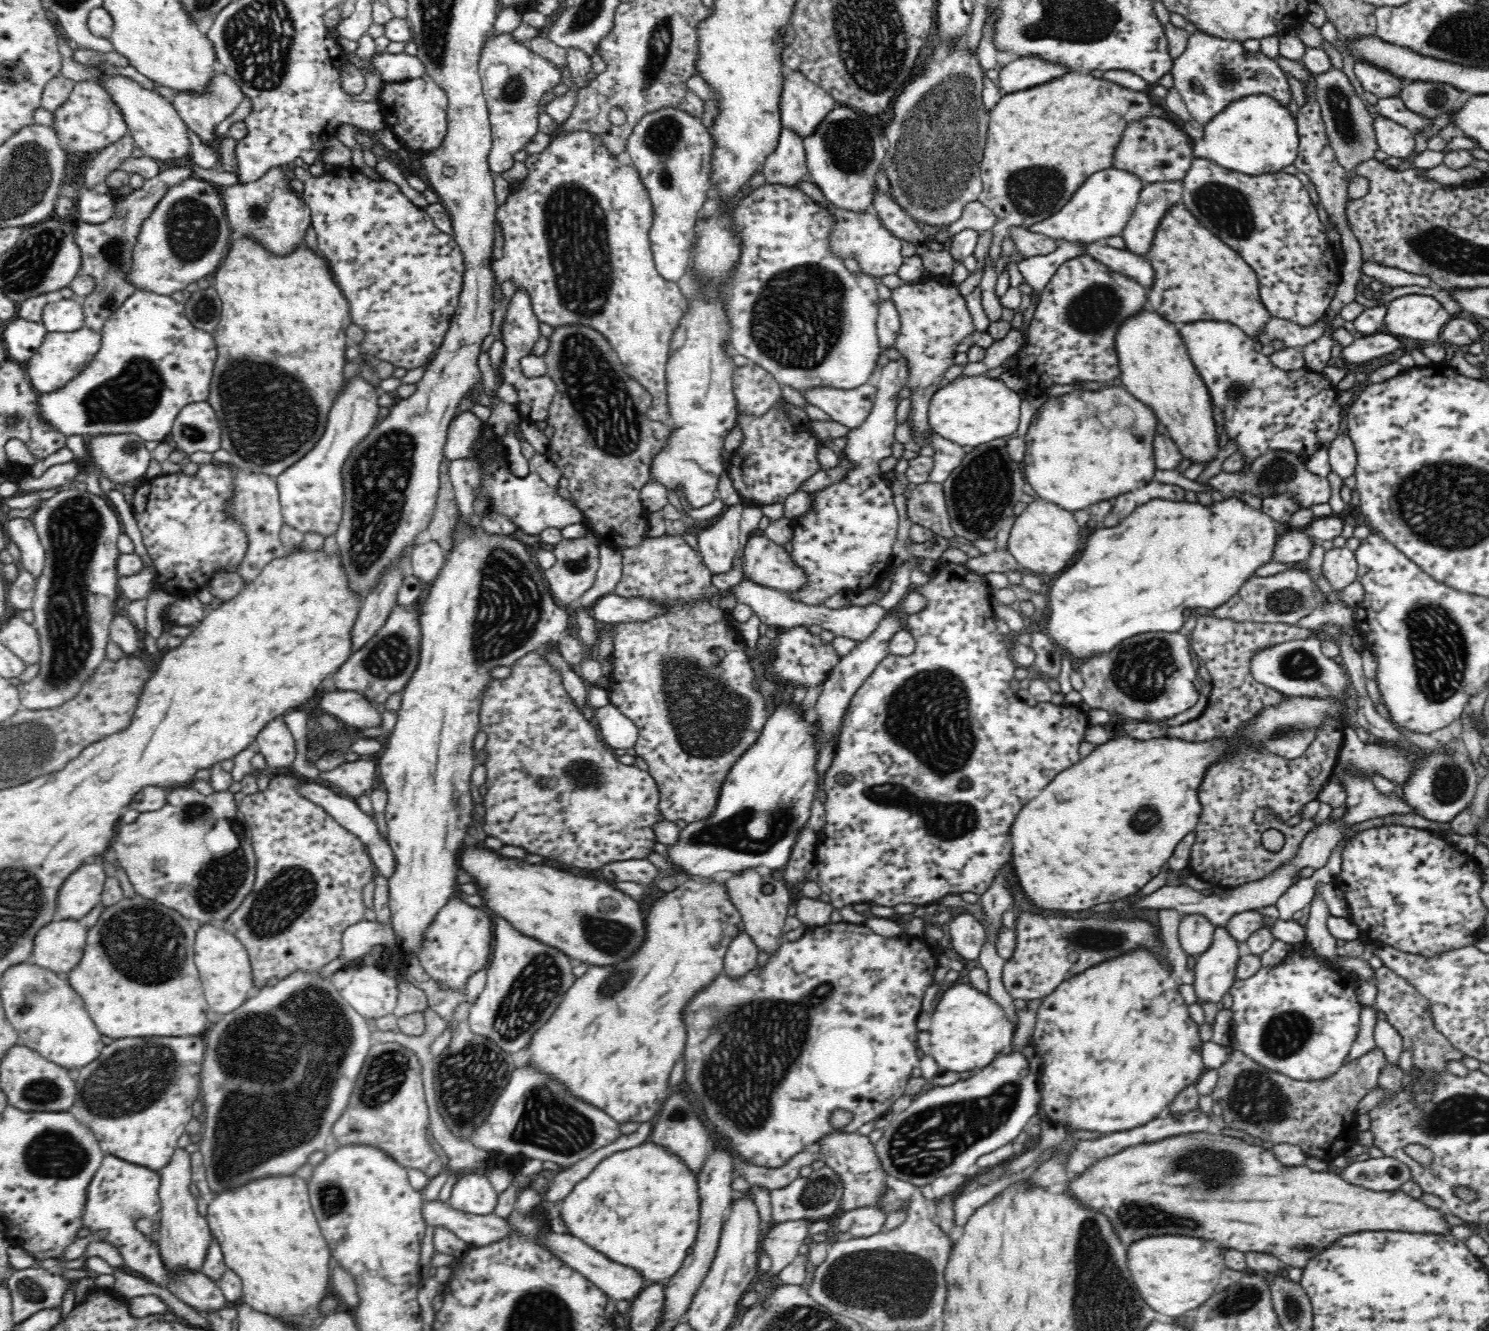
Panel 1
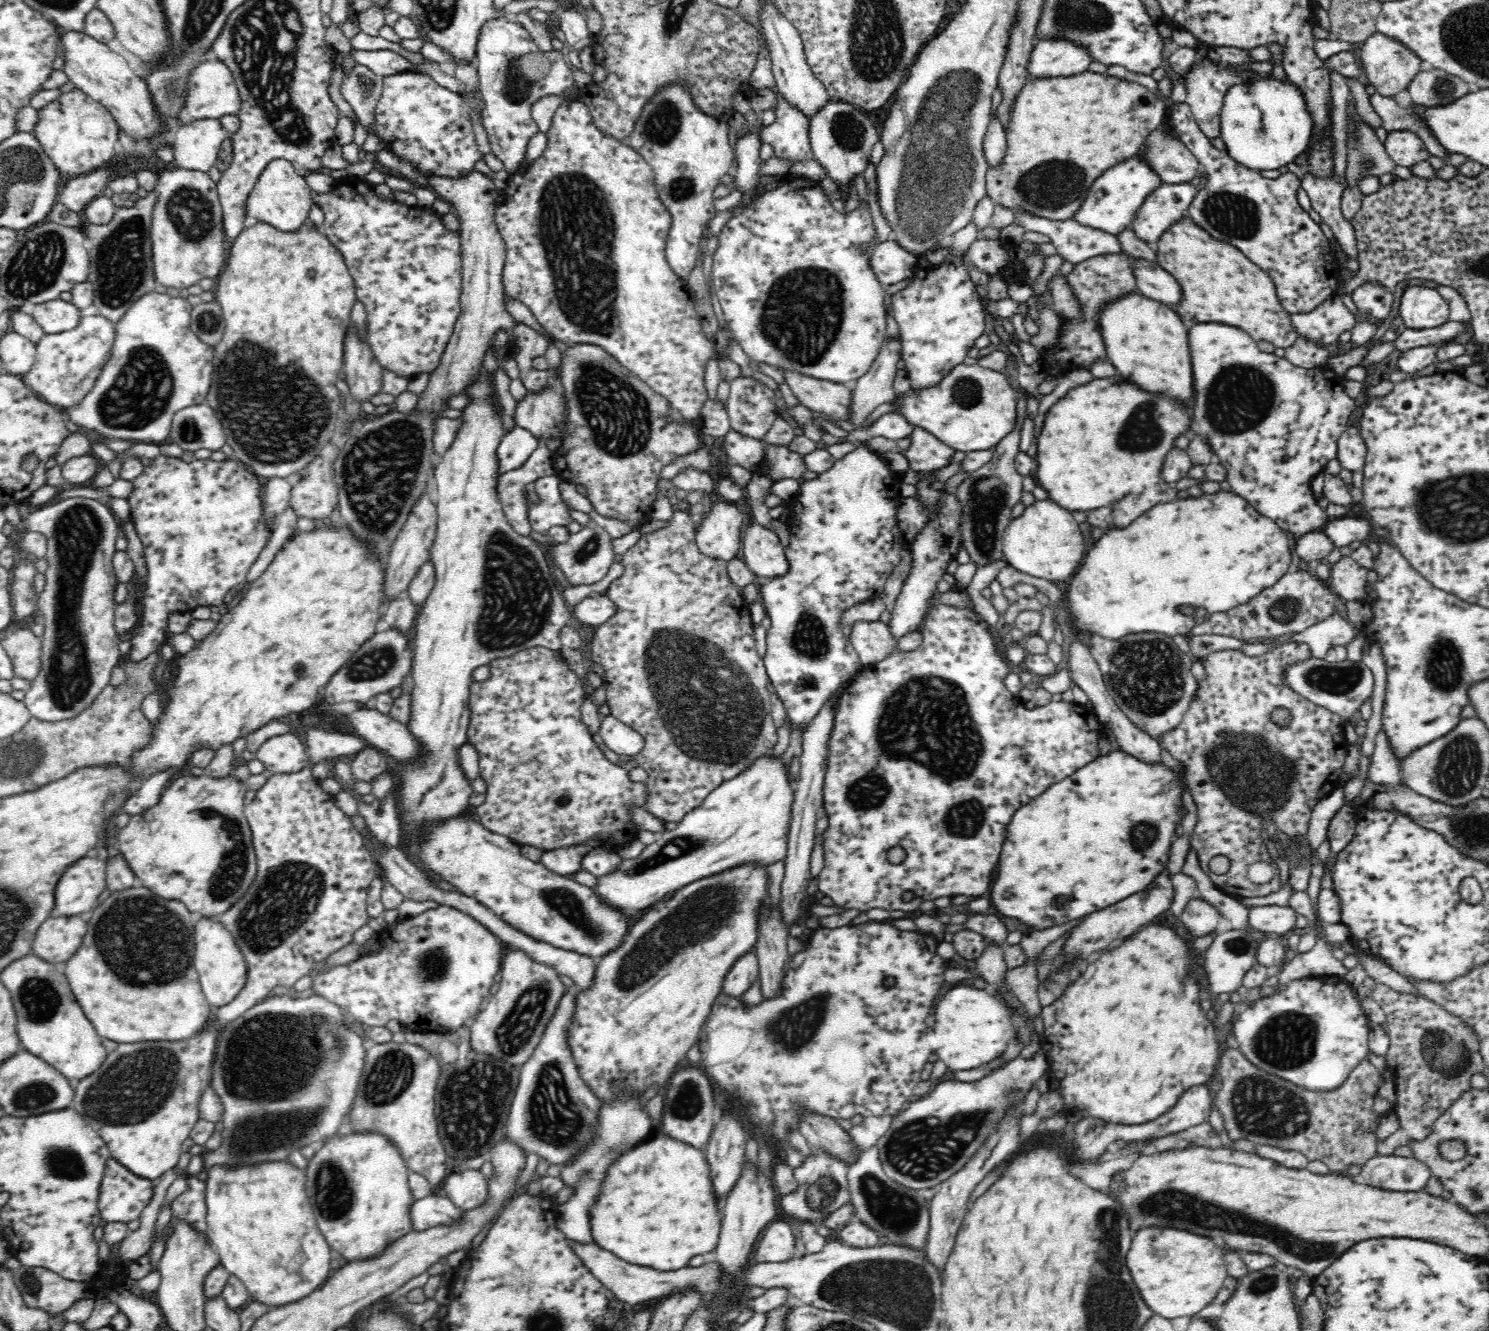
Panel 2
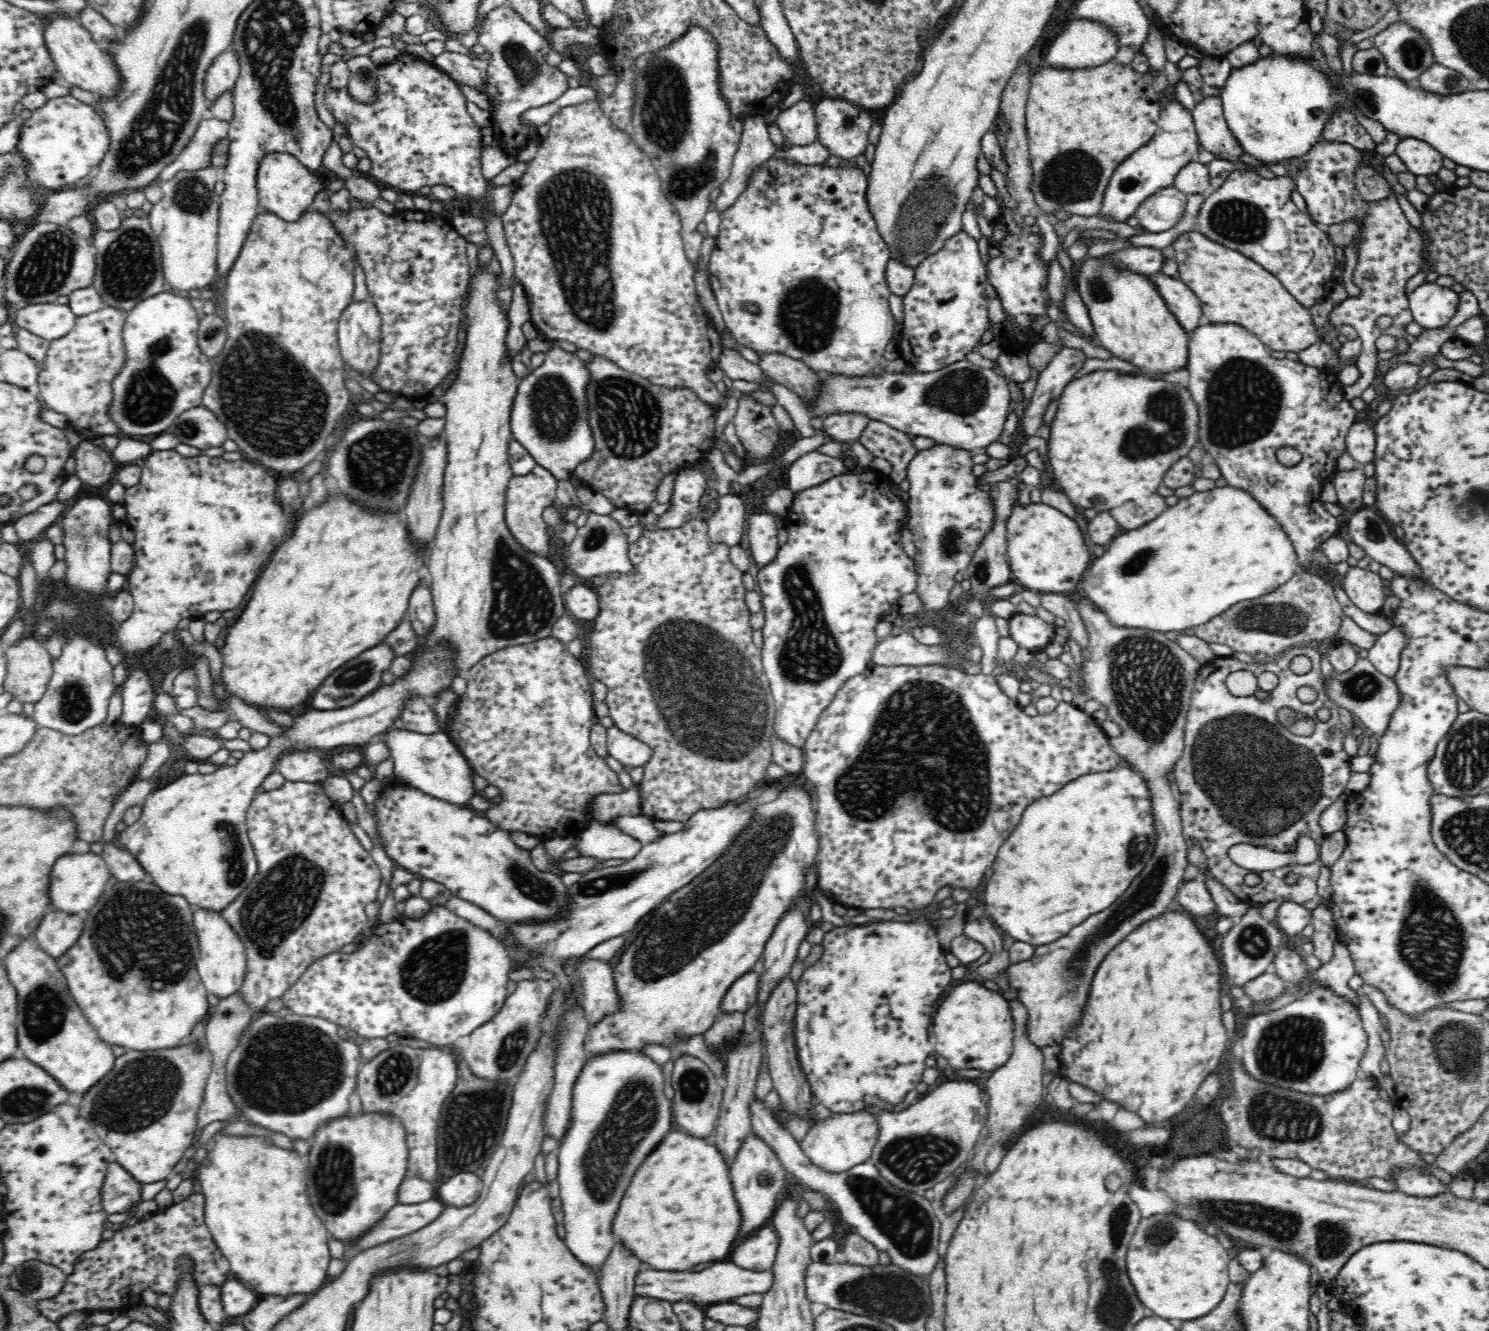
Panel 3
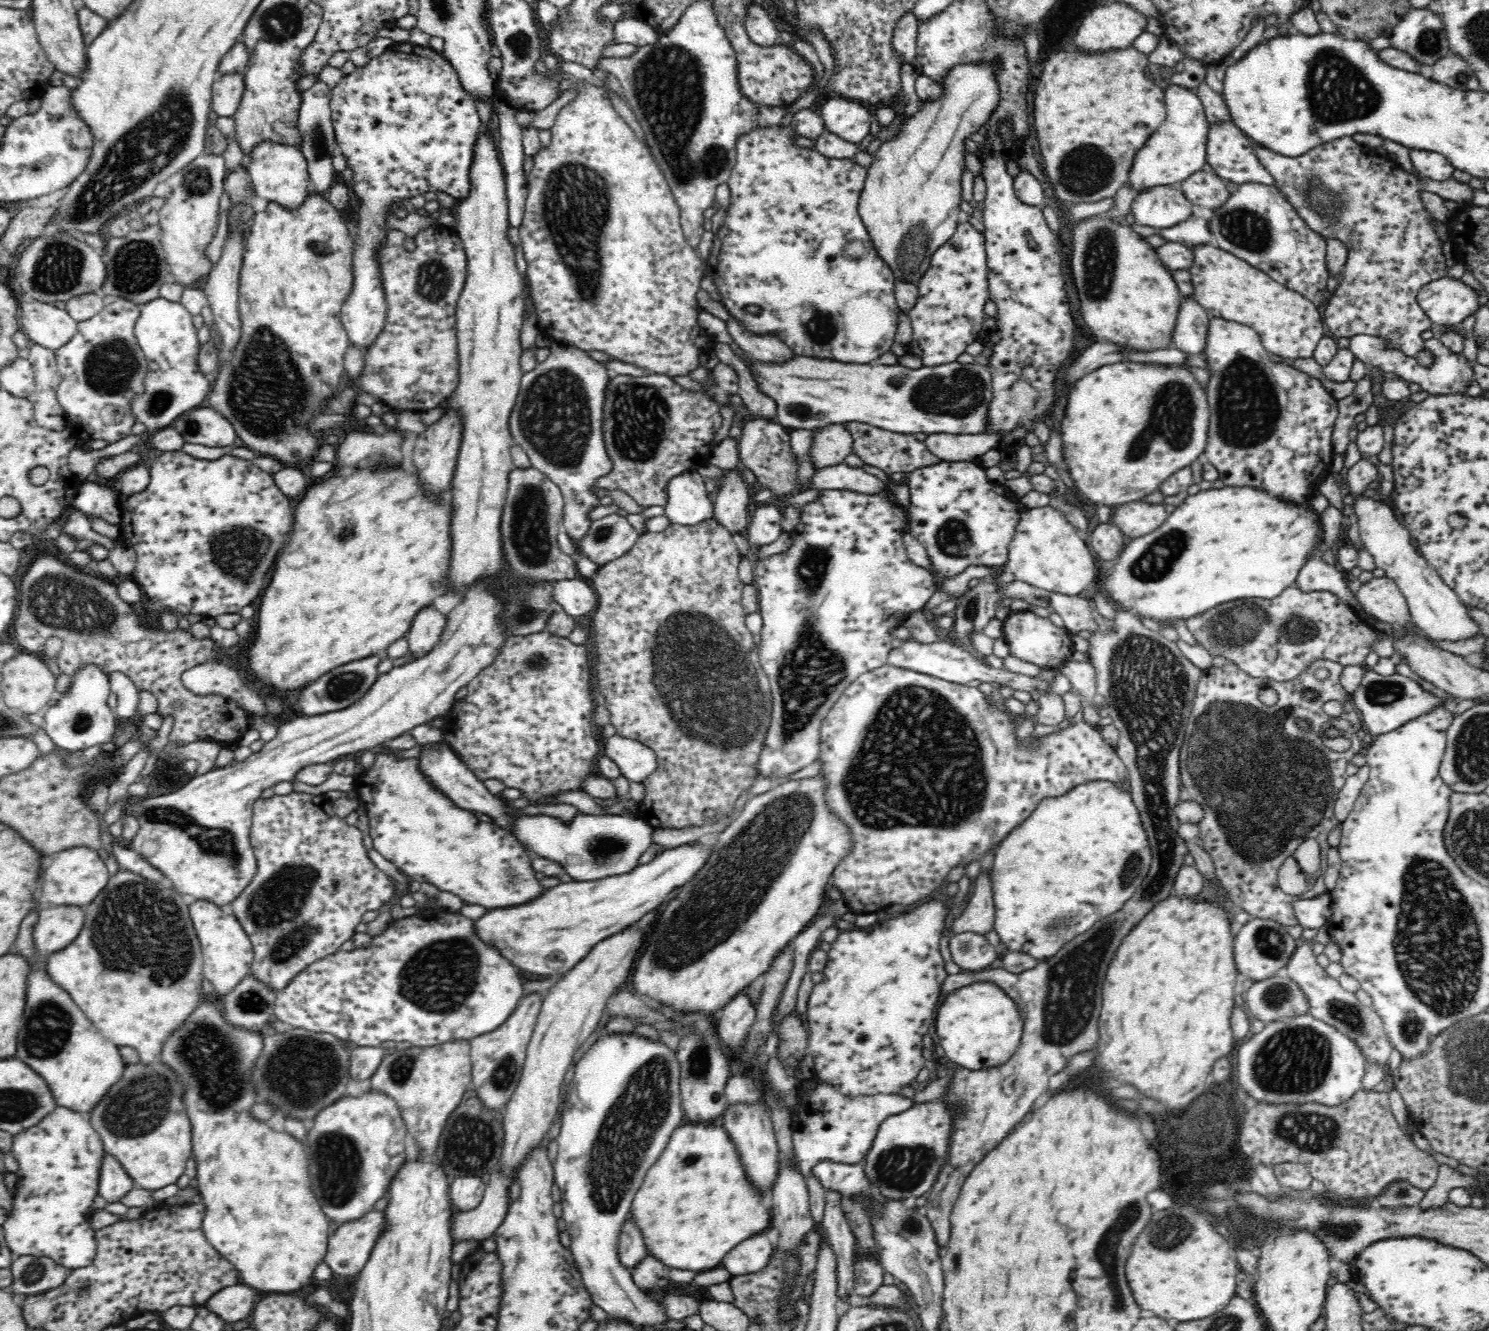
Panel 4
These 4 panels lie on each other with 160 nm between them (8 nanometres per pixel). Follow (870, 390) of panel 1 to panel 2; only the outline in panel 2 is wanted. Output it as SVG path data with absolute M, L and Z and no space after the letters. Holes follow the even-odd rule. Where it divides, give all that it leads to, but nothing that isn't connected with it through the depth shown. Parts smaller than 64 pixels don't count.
M779 368L784 382L790 387L800 405L817 413L848 420L848 404L852 400L851 385L819 380L791 368Z

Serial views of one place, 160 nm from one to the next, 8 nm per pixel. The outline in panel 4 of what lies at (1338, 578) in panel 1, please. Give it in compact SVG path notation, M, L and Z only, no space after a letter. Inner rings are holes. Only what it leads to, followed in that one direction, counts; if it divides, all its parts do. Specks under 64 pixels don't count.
M1372 578L1361 584L1356 598L1363 610L1375 615L1378 621L1393 624L1396 628L1412 623L1407 600L1390 578Z

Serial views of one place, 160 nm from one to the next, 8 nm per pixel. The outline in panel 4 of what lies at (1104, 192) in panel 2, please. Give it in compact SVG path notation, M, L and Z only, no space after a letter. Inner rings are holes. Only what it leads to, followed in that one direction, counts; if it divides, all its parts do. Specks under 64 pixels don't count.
M1180 85L1165 87L1166 120L1150 135L1146 144L1136 154L1129 172L1129 184L1140 190L1166 184L1180 184L1207 164L1207 142L1210 122L1205 115L1197 88L1186 89Z

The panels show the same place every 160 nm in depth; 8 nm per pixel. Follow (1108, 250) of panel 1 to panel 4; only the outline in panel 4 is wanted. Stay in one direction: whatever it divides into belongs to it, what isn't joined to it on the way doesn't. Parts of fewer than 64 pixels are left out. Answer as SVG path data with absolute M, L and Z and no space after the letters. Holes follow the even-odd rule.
M1182 299L1171 337L1172 346L1186 355L1203 356L1207 347L1209 320L1204 307L1195 300Z

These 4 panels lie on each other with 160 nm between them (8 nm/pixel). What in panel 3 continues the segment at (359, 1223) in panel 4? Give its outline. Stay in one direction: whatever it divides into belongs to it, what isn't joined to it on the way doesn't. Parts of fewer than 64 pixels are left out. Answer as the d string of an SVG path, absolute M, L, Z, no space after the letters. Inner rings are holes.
M439 1198L420 1202L420 1204L395 1204L384 1214L384 1218L380 1218L362 1236L344 1241L343 1260L349 1261L364 1250L386 1244L424 1228L438 1218L445 1207L446 1204Z

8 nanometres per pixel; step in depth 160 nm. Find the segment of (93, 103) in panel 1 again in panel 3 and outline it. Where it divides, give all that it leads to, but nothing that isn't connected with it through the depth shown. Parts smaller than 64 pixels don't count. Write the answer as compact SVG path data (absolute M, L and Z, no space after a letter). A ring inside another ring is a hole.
M68 95L47 100L44 106L31 111L30 118L26 118L20 126L20 138L14 148L14 154L25 160L27 172L24 175L34 187L58 191L72 186L77 180L85 181L106 155L108 144L110 137L98 112L90 105Z

